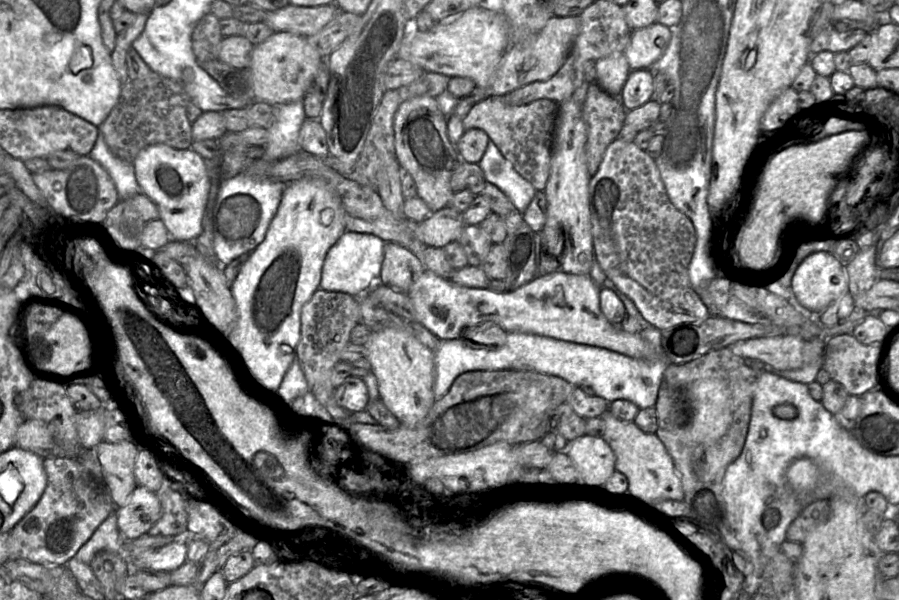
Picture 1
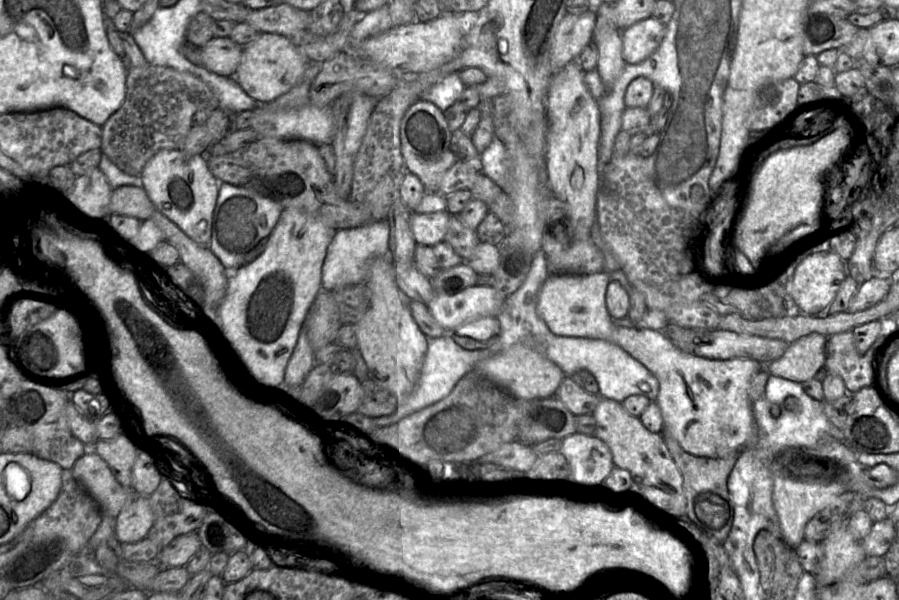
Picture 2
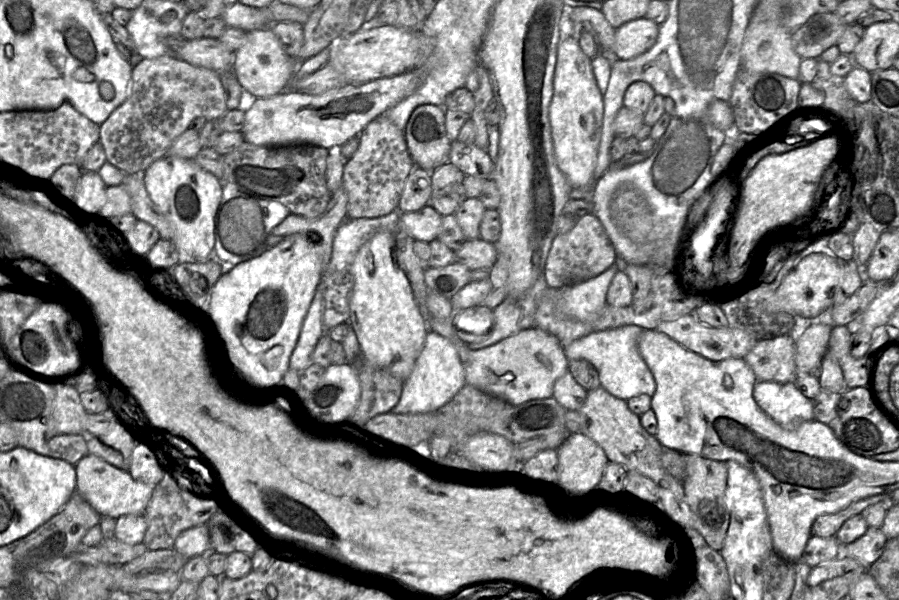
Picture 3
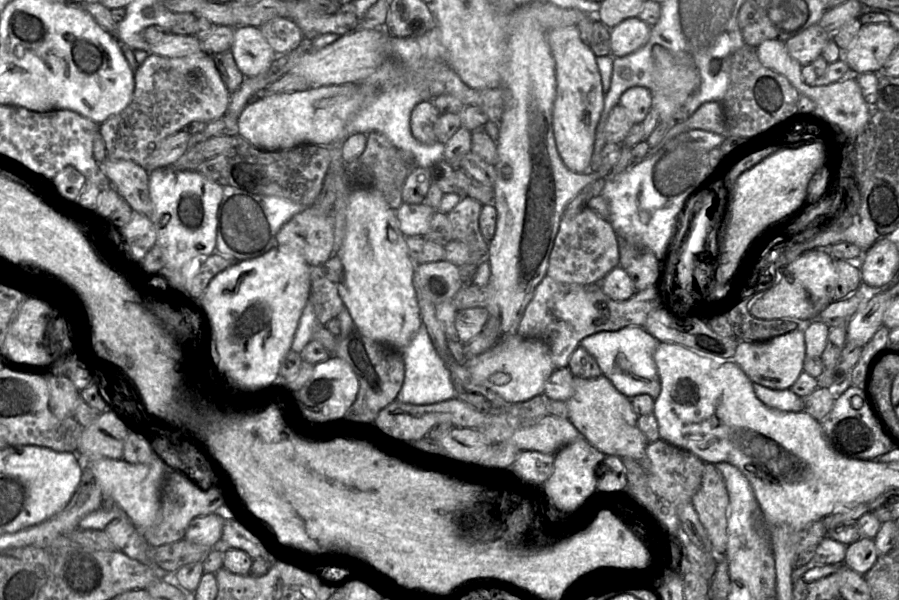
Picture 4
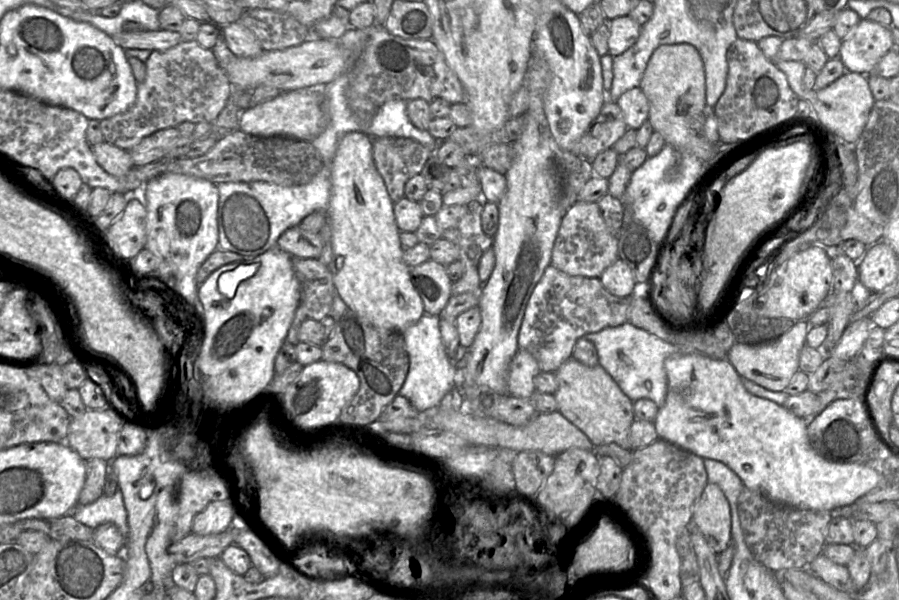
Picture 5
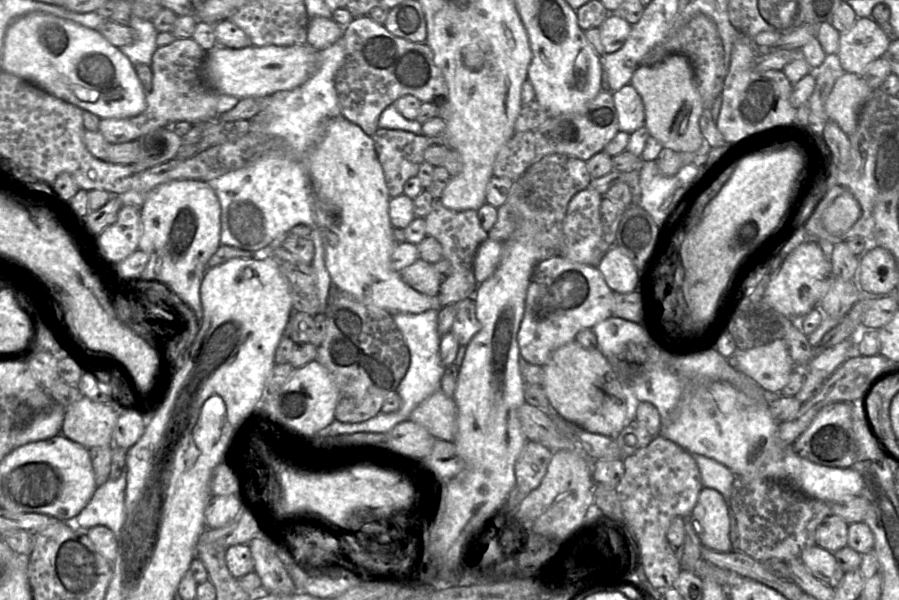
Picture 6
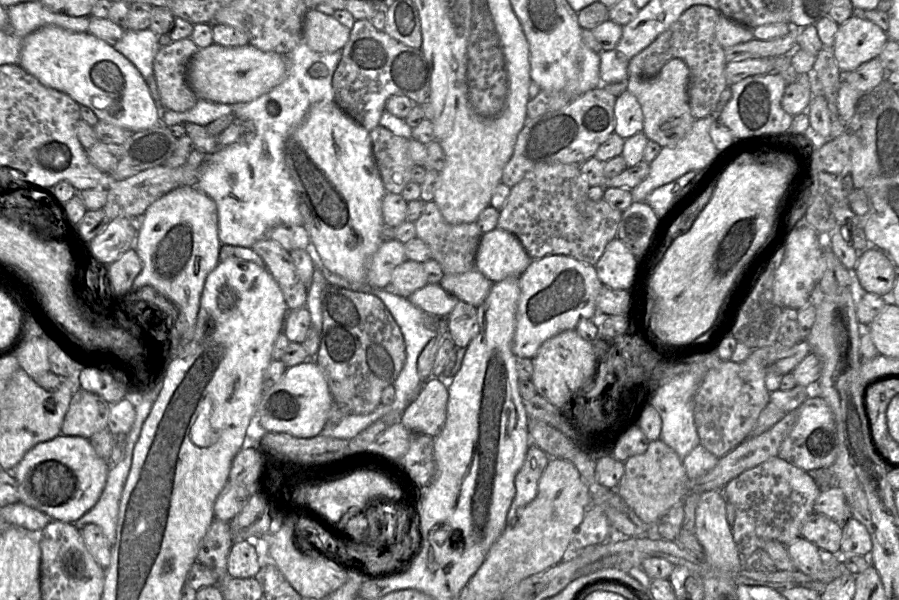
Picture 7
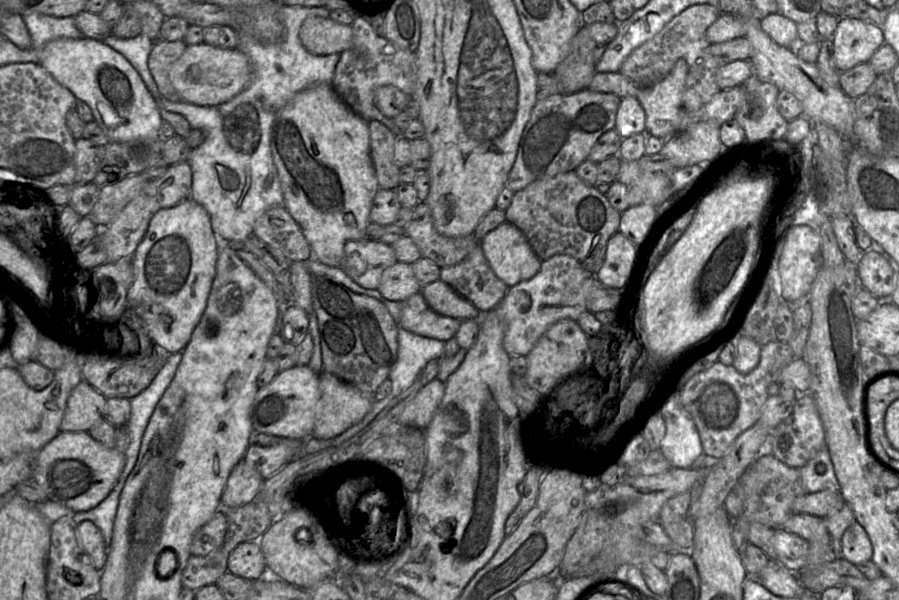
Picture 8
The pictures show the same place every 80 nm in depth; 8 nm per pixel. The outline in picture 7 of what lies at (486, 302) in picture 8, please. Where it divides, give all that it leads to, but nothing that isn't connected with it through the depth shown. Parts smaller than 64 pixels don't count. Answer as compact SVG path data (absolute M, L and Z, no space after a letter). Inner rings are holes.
M473 268L463 274L444 274L440 285L456 299L477 308L486 299L493 282Z

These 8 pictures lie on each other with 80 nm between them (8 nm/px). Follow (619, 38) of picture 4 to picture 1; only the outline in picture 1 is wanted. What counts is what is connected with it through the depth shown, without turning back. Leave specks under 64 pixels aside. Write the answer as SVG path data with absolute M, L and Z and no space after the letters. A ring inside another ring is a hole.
M658 22L634 29L624 51L630 69L648 69L663 55L670 39L670 29Z

